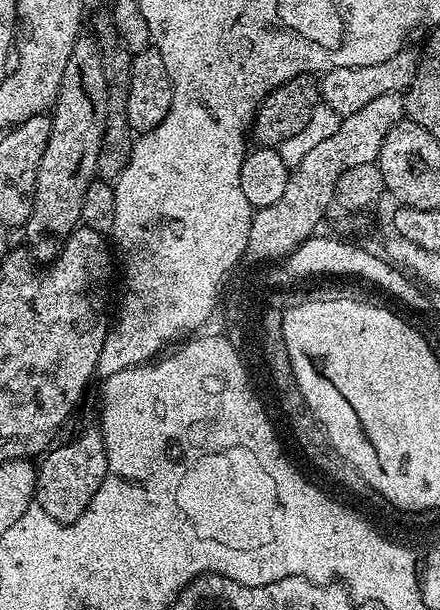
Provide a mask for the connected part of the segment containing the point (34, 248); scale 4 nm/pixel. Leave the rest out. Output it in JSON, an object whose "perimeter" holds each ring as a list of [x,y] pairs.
{"perimeter":[[[80,33],[79,39],[73,44],[73,52],[69,52],[69,60],[65,60],[65,72],[61,72],[61,84],[59,85],[59,95],[55,101],[53,109],[50,111],[51,131],[47,137],[45,144],[45,156],[41,156],[41,164],[37,168],[37,180],[35,181],[35,195],[31,198],[31,215],[25,223],[25,231],[27,230],[27,242],[29,253],[36,263],[50,264],[53,259],[59,255],[61,248],[65,244],[65,240],[75,231],[76,226],[81,223],[81,203],[85,201],[85,188],[89,188],[91,182],[97,178],[97,156],[101,152],[101,144],[103,143],[103,133],[105,132],[105,120],[107,119],[107,98],[103,95],[102,86],[104,84],[104,68],[101,64],[101,52],[99,51],[98,41],[90,33]]]}

